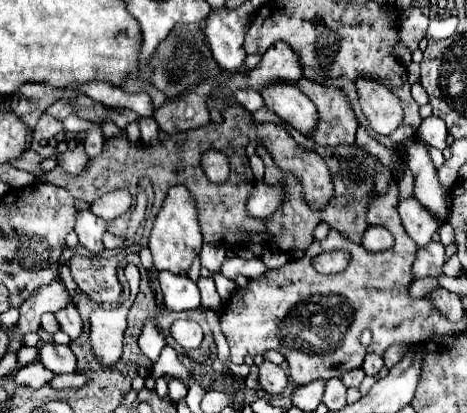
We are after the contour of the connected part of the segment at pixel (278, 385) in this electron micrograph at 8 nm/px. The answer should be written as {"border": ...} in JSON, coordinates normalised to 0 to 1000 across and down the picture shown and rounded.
{"border":[[[567,874],[555,884],[555,927],[567,952],[606,952],[619,927],[619,908],[602,884]]]}

